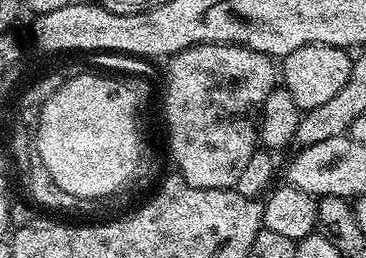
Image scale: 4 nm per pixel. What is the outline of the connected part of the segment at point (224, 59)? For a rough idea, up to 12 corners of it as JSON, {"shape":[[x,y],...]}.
{"shape":[[242,45],[168,58],[169,156],[234,188],[258,152],[274,58]]}

